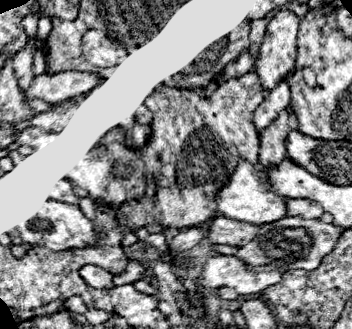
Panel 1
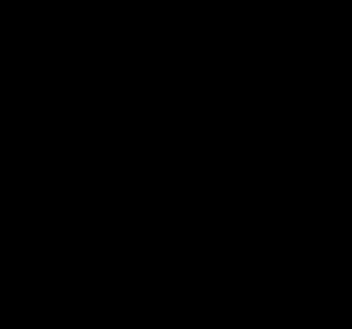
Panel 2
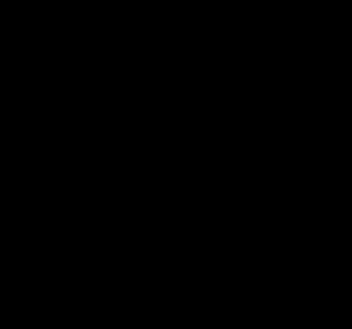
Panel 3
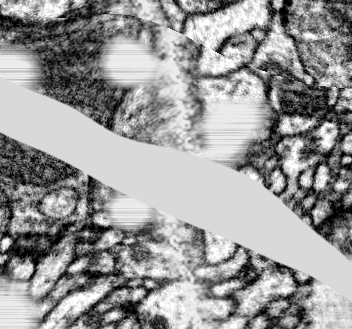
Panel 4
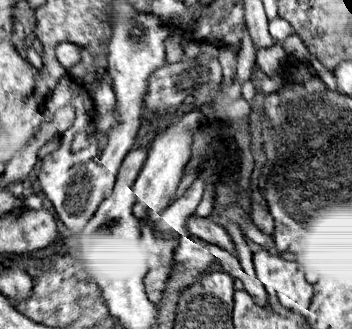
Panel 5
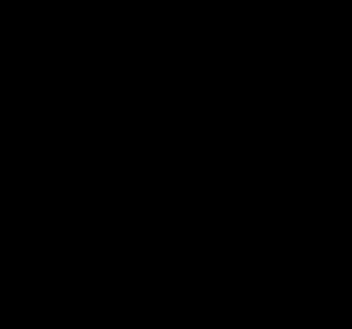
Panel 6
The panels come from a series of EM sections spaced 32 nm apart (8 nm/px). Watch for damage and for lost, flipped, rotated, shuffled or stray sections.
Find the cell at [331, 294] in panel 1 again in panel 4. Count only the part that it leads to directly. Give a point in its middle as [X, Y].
[340, 1]

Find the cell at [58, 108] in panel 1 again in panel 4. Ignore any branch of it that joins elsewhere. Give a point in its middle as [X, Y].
[106, 260]

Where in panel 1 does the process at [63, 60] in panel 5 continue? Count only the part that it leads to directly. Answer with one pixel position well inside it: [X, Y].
[95, 277]

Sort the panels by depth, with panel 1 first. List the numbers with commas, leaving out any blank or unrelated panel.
1, 4, 5

